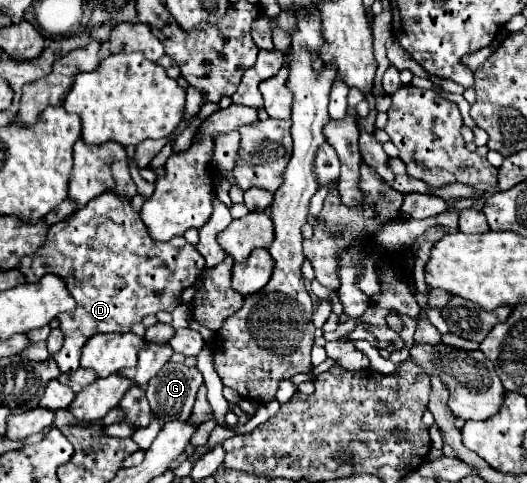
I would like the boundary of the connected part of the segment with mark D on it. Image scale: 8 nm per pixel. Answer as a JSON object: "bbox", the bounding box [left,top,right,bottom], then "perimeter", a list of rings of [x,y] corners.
{"bbox":[18,192,204,374],"perimeter":[[[106,192],[98,198],[92,198],[82,210],[76,210],[68,220],[50,226],[44,246],[36,254],[22,258],[18,270],[20,274],[24,274],[26,282],[38,282],[44,274],[56,274],[64,278],[70,294],[74,296],[78,304],[76,310],[58,316],[60,330],[64,334],[64,346],[54,354],[58,368],[64,374],[74,374],[80,362],[82,346],[90,336],[108,332],[128,332],[132,324],[142,322],[142,318],[148,314],[156,314],[160,310],[172,312],[176,308],[180,292],[184,288],[194,286],[194,282],[202,274],[204,258],[182,236],[172,238],[168,242],[152,240],[146,232],[146,226],[142,226],[140,214],[132,210],[130,202],[122,200],[114,192]]]}

